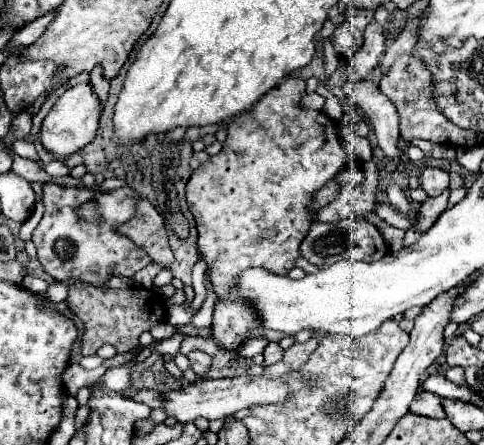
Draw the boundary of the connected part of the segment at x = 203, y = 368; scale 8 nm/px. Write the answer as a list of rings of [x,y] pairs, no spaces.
[[[191,351],[187,355],[187,359],[191,361],[191,369],[201,377],[201,379],[207,379],[207,373],[211,369],[211,355],[203,353],[203,351]]]

